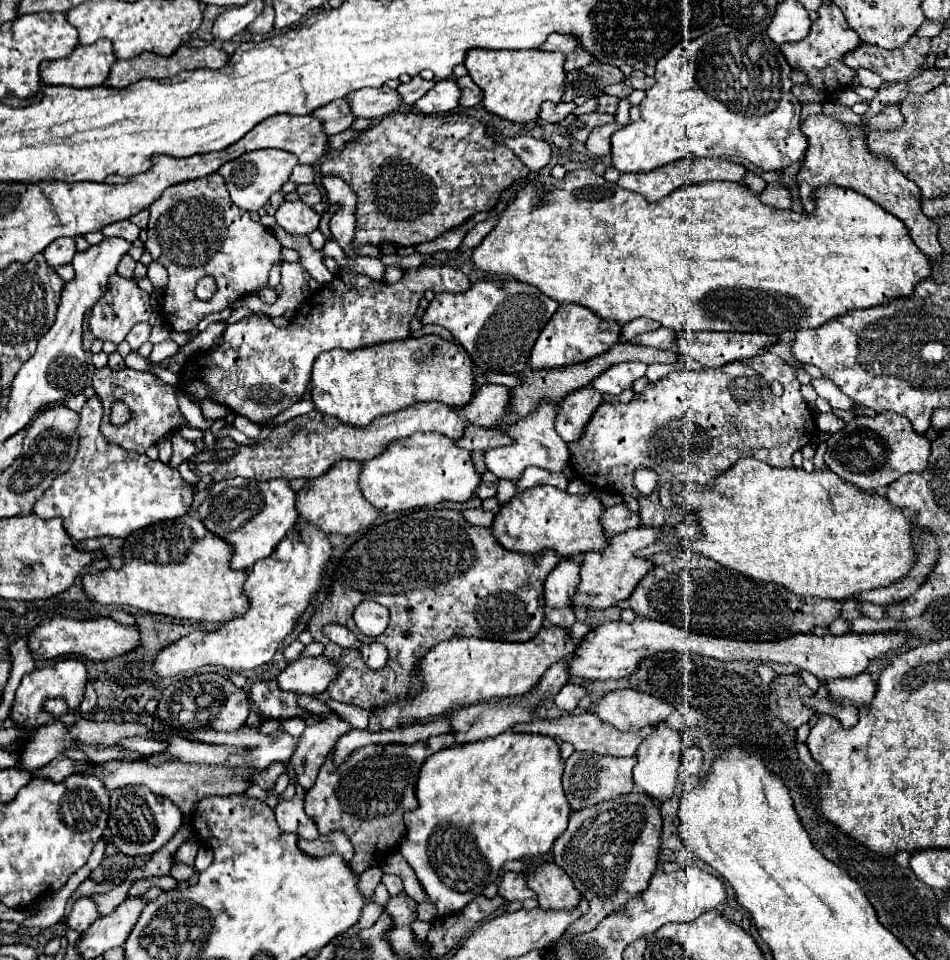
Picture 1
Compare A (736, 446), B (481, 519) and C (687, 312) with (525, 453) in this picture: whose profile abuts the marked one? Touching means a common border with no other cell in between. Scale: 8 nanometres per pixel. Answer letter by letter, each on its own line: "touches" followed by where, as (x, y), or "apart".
A: touches (569, 453)
B: apart
C: apart

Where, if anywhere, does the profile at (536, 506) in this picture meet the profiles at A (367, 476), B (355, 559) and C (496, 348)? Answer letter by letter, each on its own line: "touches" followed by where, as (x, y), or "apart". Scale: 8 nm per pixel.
A: apart
B: touches (523, 551)
C: apart

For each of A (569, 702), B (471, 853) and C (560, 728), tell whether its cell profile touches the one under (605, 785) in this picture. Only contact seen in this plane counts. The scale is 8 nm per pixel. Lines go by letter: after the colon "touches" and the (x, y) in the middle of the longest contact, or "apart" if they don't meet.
A: apart
B: touches (563, 788)
C: touches (605, 755)

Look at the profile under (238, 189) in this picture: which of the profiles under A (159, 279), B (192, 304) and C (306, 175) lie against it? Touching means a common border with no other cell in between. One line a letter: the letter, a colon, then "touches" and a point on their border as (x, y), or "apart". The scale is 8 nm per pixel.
A: apart
B: touches (229, 193)
C: touches (291, 171)

